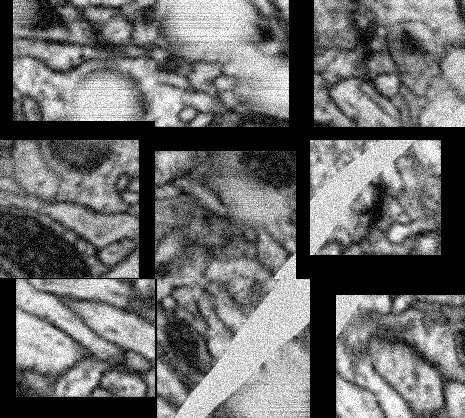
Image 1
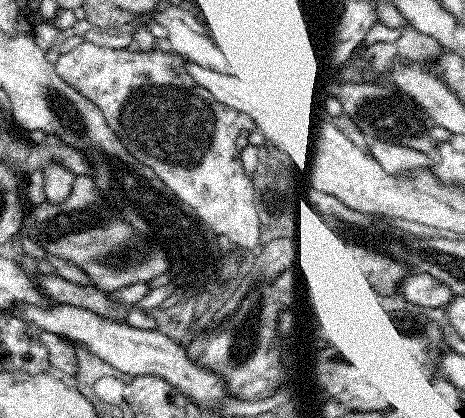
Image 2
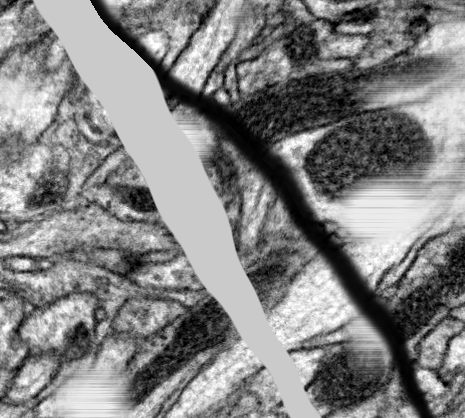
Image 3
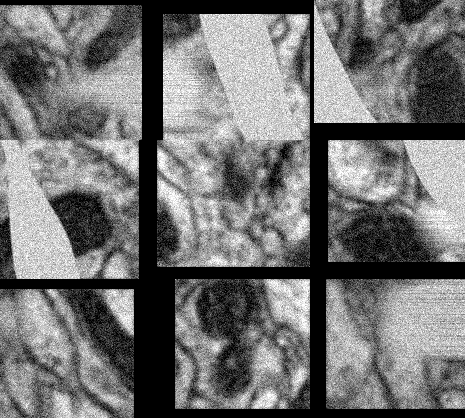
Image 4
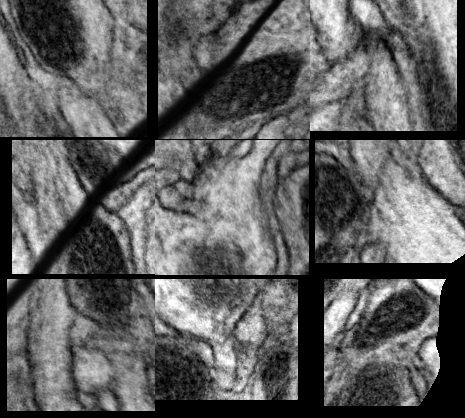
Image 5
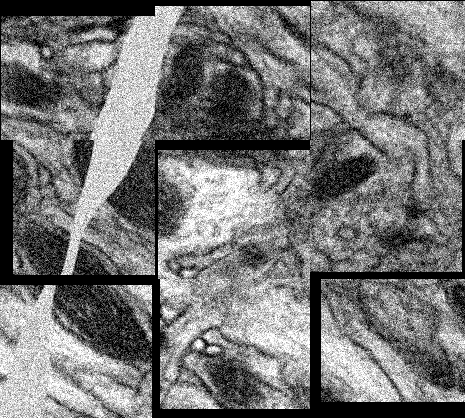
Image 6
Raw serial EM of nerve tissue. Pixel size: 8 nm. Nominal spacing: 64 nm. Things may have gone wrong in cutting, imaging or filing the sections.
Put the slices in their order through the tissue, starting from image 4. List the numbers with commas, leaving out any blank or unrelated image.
4, 5, 1, 6, 2, 3

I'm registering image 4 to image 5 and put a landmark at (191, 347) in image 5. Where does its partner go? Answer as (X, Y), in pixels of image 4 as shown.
(387, 211)

